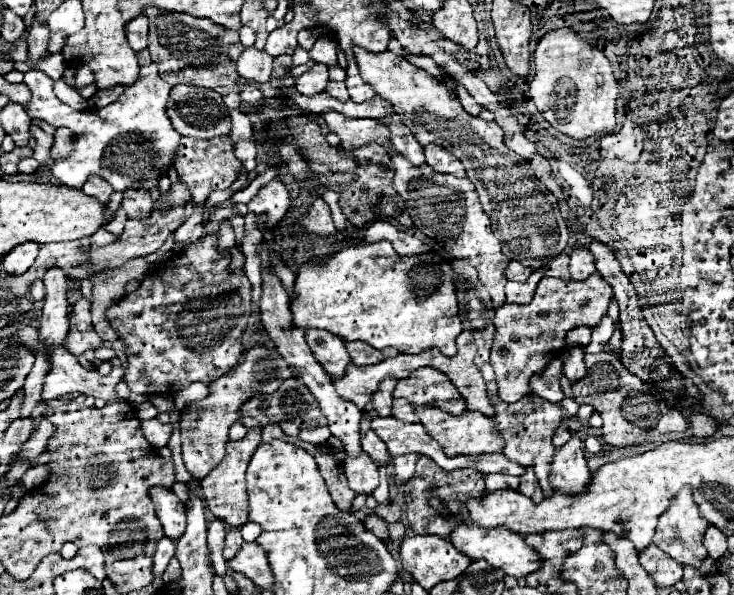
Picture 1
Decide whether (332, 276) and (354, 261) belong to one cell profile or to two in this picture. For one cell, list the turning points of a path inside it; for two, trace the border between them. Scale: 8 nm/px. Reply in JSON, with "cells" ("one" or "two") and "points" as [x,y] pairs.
{"cells":"one","points":[[347,266]]}

